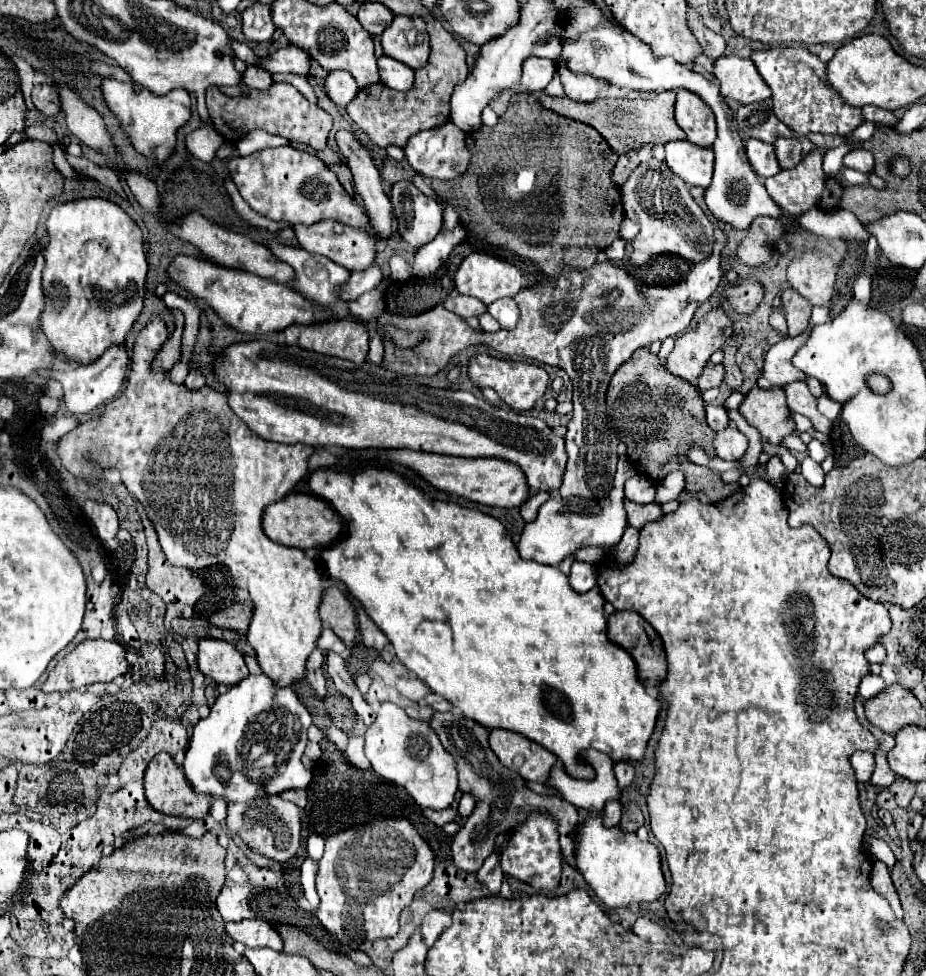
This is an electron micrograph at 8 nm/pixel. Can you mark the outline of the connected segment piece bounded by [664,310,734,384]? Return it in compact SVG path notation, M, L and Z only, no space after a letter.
M712 310L710 314L706 314L700 320L700 324L694 330L690 330L690 332L686 332L686 334L682 334L682 336L676 338L674 350L664 360L666 370L672 372L678 378L690 382L690 384L696 384L696 380L698 380L700 372L704 370L708 358L732 336L732 332L734 332L734 320L730 316L726 316L722 310Z

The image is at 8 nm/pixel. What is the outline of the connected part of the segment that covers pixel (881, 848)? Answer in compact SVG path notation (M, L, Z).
M864 836L864 840L870 842L870 852L872 852L880 862L884 862L888 868L894 866L894 862L896 862L894 852L890 850L890 846L888 846L884 840L874 838L874 836Z

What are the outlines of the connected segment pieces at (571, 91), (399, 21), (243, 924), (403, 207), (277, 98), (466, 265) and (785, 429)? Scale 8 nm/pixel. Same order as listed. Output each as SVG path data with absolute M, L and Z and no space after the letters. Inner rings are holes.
M560 68L560 78L566 90L566 96L576 102L592 102L598 98L598 92L606 86L606 82L598 82L588 74L570 74L570 70Z
M394 16L382 34L382 48L386 56L414 70L424 66L430 54L426 22L418 16Z
M250 918L250 920L240 920L240 922L228 922L224 928L232 940L242 942L246 948L264 948L266 946L272 950L282 950L282 938L272 928L272 924L268 924L264 920Z
M396 182L390 200L398 220L398 232L410 246L424 246L442 230L442 206L424 196L412 182Z
M240 80L242 88L240 96L226 96L216 86L206 90L206 106L212 118L214 128L226 140L238 140L252 130L264 130L276 136L284 136L290 142L310 146L312 150L320 151L327 146L327 140L333 121L331 116L321 107L308 102L292 84L272 84L268 90L254 90Z
M472 252L462 260L454 282L460 294L468 294L490 304L498 298L516 296L522 288L522 274L510 262L484 252Z
M774 386L774 388L752 388L746 398L742 400L740 404L740 414L746 418L746 422L750 426L754 426L770 444L780 444L786 436L794 434L796 432L796 426L790 418L790 410L786 406L786 396L784 396L784 390L780 386Z

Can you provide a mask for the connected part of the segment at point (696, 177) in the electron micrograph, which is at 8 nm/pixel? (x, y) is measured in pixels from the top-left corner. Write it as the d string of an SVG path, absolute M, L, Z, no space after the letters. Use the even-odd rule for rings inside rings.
M688 140L668 142L666 144L666 164L688 186L708 188L712 180L714 152L712 148L694 146Z

